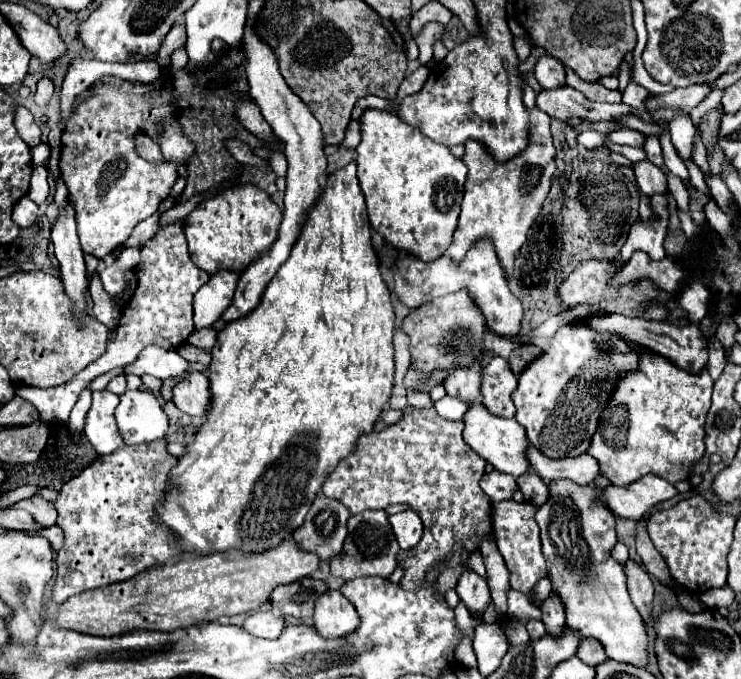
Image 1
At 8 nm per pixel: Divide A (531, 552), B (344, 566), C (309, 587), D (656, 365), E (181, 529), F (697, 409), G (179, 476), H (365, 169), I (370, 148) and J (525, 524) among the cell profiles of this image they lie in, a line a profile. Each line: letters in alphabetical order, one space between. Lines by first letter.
A J
B
C
D F
E G
H I

